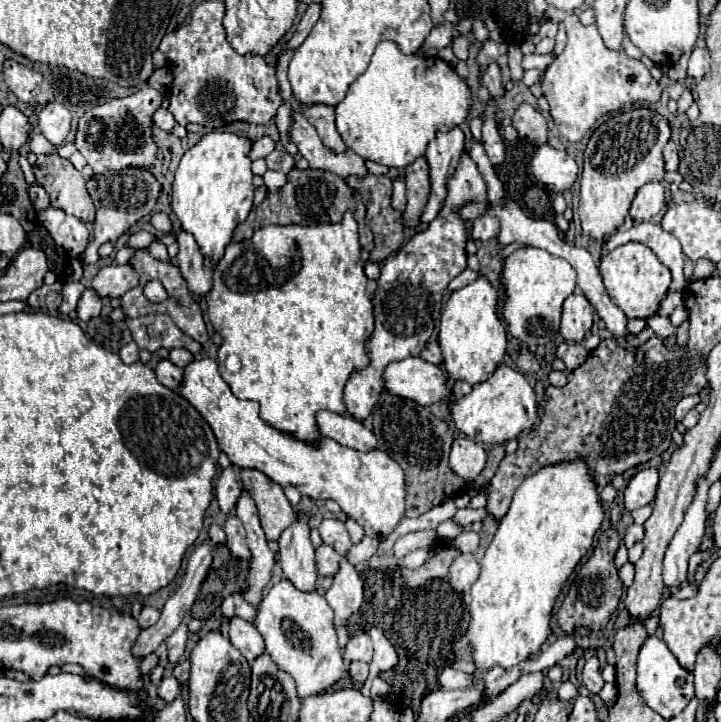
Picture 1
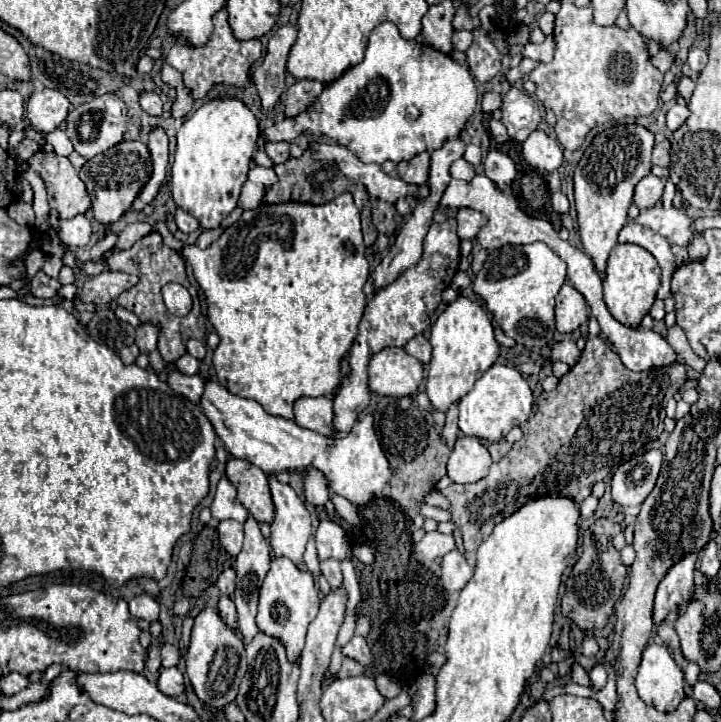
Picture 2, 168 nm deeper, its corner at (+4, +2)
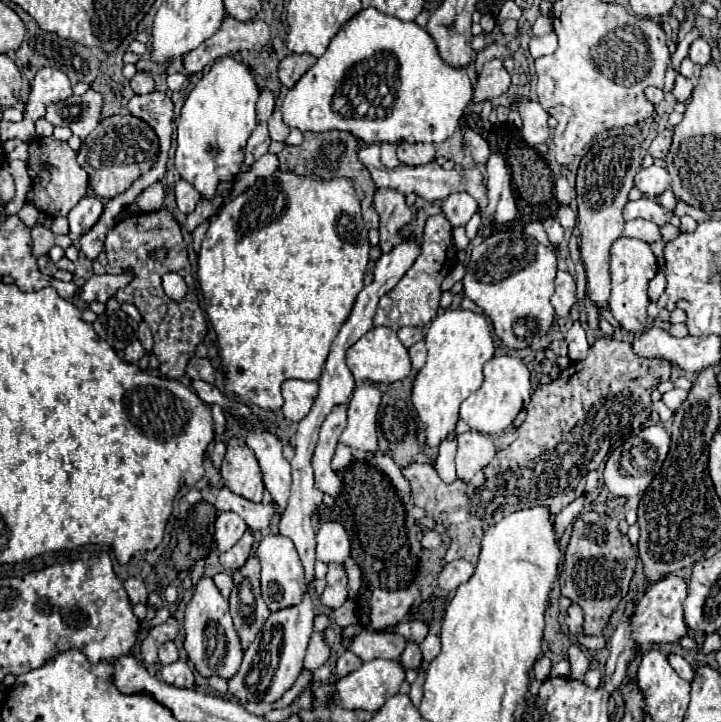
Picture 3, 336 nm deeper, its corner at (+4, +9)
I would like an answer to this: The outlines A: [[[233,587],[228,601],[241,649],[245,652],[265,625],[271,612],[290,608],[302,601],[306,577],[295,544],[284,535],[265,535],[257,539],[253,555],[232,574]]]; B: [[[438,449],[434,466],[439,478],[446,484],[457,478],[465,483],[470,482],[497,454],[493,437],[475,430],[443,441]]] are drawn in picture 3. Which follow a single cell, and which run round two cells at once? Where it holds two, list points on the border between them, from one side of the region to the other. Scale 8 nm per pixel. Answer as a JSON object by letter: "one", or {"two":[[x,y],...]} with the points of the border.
{"A":{"two":[[253,554],[259,563],[259,588],[262,598],[267,607],[272,611]]},"B":{"two":[[456,438],[457,447],[454,461],[457,477]]}}

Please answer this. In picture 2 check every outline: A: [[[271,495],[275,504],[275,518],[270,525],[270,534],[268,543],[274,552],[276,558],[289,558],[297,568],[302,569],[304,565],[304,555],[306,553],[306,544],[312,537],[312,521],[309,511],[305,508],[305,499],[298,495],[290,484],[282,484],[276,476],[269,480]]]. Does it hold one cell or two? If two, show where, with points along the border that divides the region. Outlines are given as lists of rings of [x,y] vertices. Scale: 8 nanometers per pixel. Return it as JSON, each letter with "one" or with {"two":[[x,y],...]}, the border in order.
{"A":"one"}

